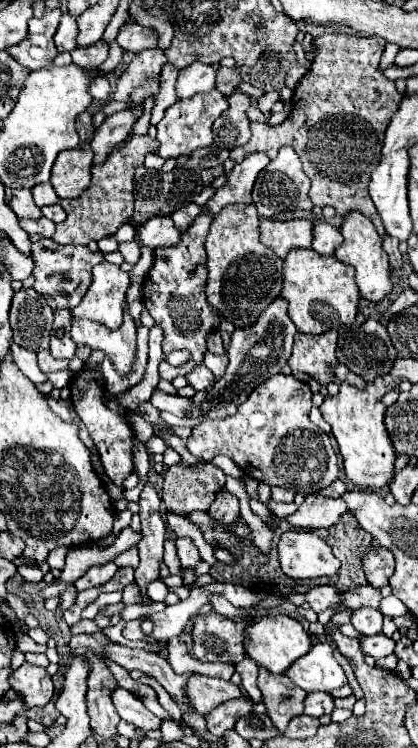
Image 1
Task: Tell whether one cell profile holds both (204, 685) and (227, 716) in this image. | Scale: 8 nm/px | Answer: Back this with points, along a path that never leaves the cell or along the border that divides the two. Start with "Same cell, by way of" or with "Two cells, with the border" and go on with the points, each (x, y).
Two cells, with the border (205, 717), (217, 706), (233, 698), (240, 698), (243, 694)

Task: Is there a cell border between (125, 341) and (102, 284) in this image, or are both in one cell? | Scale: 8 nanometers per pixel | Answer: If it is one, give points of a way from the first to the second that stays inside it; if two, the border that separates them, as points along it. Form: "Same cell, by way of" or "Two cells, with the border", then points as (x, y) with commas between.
Two cells, with the border (72, 317), (93, 320), (93, 322), (98, 322), (98, 325), (106, 326), (109, 330), (117, 330), (123, 323), (125, 312)

